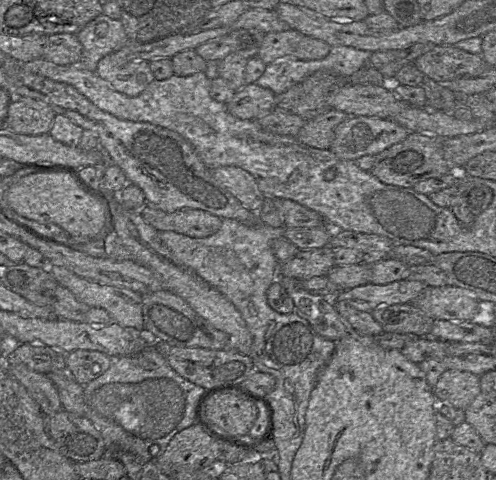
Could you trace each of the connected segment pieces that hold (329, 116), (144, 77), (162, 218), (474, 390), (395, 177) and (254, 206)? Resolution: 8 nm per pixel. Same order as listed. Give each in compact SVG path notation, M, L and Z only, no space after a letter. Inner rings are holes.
M329 109L327 112L307 120L301 128L297 140L317 149L329 149L335 135L335 128L350 116L342 111Z
M111 53L99 61L95 72L116 91L127 96L139 95L155 79L148 61L117 65L111 58Z
M145 204L139 213L144 221L158 232L173 231L192 238L209 237L215 234L222 224L221 218L195 209L167 213Z
M447 369L433 390L439 403L465 410L480 393L480 376L469 371Z
M410 132L403 141L390 146L375 156L370 173L385 184L403 188L411 188L419 182L441 177L451 171L444 158L444 139L431 134Z
M224 166L210 169L212 177L229 191L246 209L256 213L265 196L258 188L254 177L241 168Z

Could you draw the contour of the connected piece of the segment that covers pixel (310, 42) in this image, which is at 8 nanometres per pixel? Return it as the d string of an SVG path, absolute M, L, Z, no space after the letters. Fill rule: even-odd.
M288 29L266 33L257 57L266 65L284 56L293 56L299 60L318 60L328 56L331 47L324 41Z

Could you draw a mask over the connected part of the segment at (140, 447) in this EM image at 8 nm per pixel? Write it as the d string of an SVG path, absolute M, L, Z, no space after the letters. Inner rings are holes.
M147 344L136 354L111 357L109 369L84 385L85 416L101 433L108 449L106 455L115 455L117 450L131 453L140 462L155 461L175 434L196 424L197 406L206 390L179 375L158 352L156 344Z

